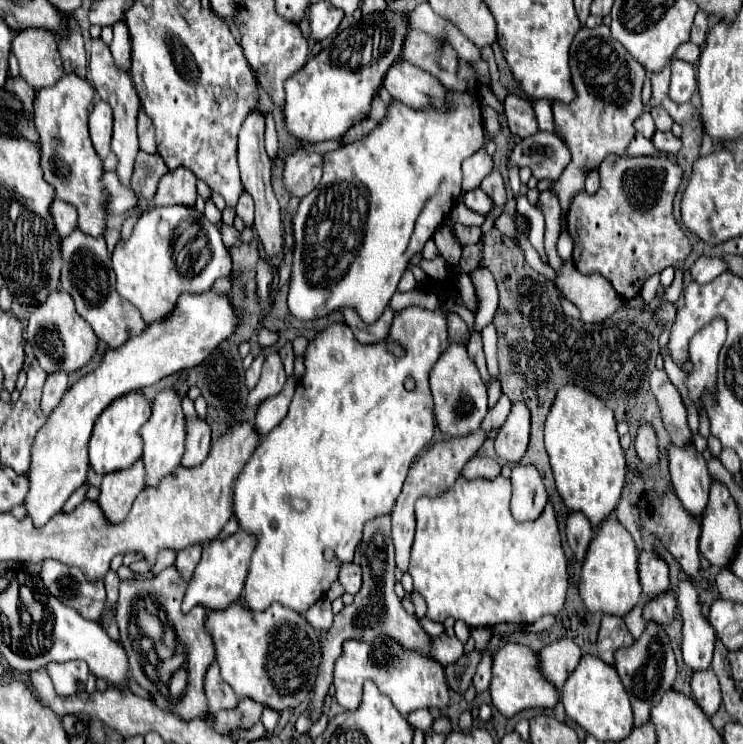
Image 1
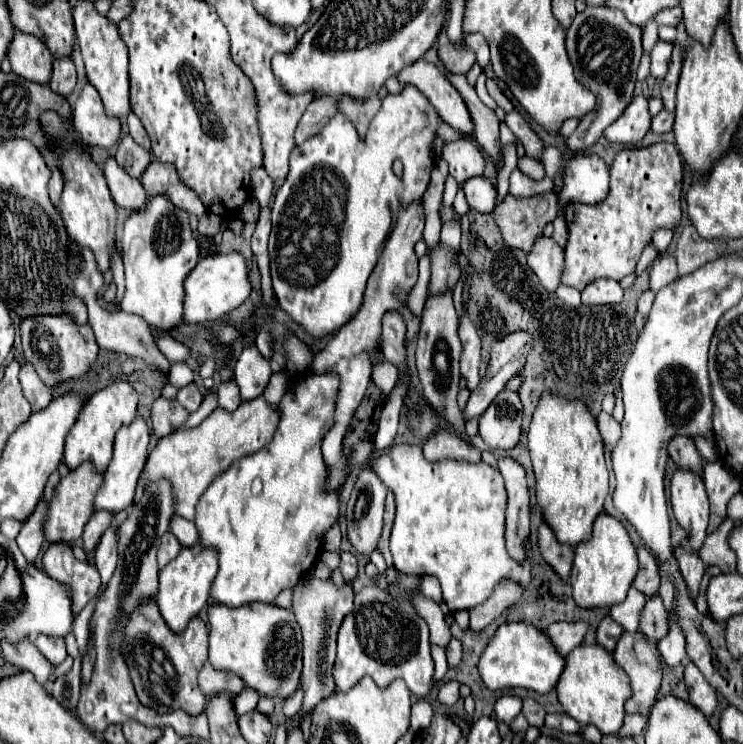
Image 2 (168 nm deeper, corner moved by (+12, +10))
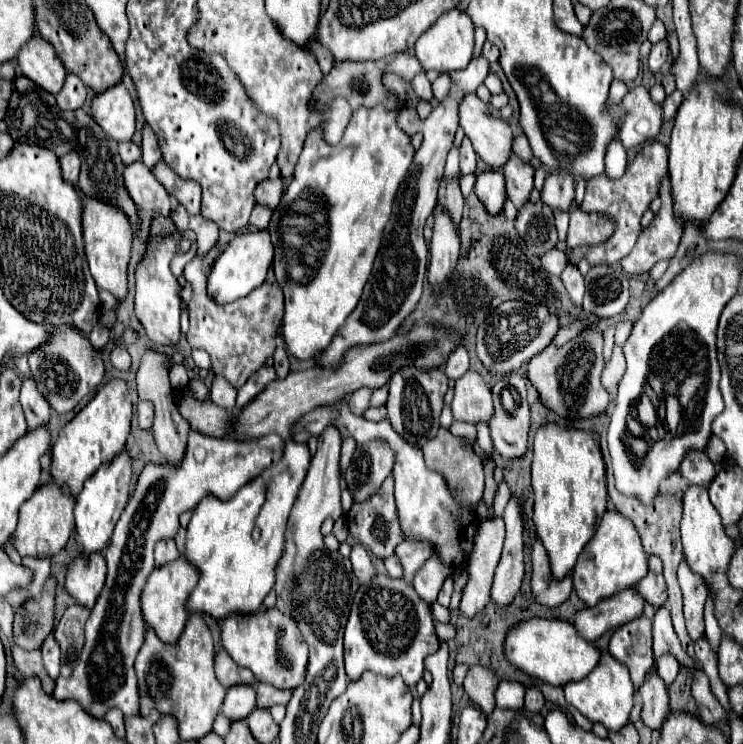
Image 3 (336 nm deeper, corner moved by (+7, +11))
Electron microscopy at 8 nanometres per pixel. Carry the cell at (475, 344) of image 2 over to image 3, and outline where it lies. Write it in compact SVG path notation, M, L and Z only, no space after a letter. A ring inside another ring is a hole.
M467 372L455 382L455 398L451 402L455 420L465 420L471 424L489 422L493 414L493 402L489 386L477 372Z

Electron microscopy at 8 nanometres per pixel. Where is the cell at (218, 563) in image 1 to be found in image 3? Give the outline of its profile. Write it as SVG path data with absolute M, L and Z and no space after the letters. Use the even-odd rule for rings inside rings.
M183 556L177 558L173 564L155 568L153 574L149 576L149 580L143 588L143 594L141 594L143 618L145 618L147 626L151 626L163 642L175 644L179 640L181 632L185 630L185 624L189 618L187 600L189 600L189 592L193 592L193 586L197 586L197 580L199 580L197 568L193 568L193 564L189 564L189 560L185 560Z

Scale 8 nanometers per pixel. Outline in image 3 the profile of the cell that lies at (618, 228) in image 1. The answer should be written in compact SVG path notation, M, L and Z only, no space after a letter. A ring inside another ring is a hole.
M657 140L647 142L637 152L637 156L629 162L623 178L611 180L611 178L605 178L603 174L597 176L597 178L591 178L589 184L587 184L585 200L581 202L581 210L601 214L601 216L609 216L615 222L615 230L601 244L579 246L579 248L573 248L573 252L565 252L567 264L579 268L579 264L585 260L589 264L589 268L593 268L597 264L617 264L617 262L621 262L623 256L633 250L637 236L641 234L641 226L639 226L641 216L647 212L651 202L655 198L659 198L659 186L665 178L669 178L669 148L661 142L657 142Z

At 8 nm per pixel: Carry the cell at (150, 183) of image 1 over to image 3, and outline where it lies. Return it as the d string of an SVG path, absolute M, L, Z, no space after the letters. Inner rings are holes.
M119 142L119 156L125 166L133 164L133 162L141 160L141 148L135 142Z

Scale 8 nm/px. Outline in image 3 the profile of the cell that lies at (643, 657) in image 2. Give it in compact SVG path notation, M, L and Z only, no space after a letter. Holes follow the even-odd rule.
M655 666L647 672L643 686L637 690L637 698L643 704L641 718L643 718L645 726L661 728L663 720L669 714L669 698L667 698L667 688L665 688L661 676L657 676Z

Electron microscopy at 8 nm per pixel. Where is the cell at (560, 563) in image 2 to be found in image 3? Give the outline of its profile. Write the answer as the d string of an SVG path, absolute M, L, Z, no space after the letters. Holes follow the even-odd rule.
M537 540L531 548L531 556L533 556L533 582L531 582L531 590L537 602L545 604L545 606L561 606L571 590L573 590L573 578L571 574L567 574L563 580L557 580L551 574L551 564L549 564L549 556L545 552L545 546L541 544L541 540Z

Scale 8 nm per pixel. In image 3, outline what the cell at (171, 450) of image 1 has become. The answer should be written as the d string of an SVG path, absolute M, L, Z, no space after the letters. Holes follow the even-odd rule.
M127 450L119 452L111 464L101 466L83 486L83 490L77 496L75 506L75 540L83 548L83 556L89 556L91 552L101 552L113 534L113 528L125 510L129 502L129 490L133 482L133 458Z

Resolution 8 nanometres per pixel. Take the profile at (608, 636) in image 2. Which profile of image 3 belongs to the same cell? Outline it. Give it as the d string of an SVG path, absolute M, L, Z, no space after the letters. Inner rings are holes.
M639 616L619 626L611 636L609 654L629 668L633 686L639 688L655 662L651 652L651 620Z

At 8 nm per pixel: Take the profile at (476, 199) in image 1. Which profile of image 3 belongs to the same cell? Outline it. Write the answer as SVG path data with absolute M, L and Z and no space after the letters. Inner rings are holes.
M487 170L475 180L475 194L489 214L499 214L505 200L505 180L499 170Z

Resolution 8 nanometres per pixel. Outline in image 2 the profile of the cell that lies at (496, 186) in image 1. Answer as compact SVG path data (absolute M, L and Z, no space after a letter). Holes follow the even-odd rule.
M468 139L446 143L442 149L442 157L448 161L450 175L456 179L456 183L484 173L484 155Z

